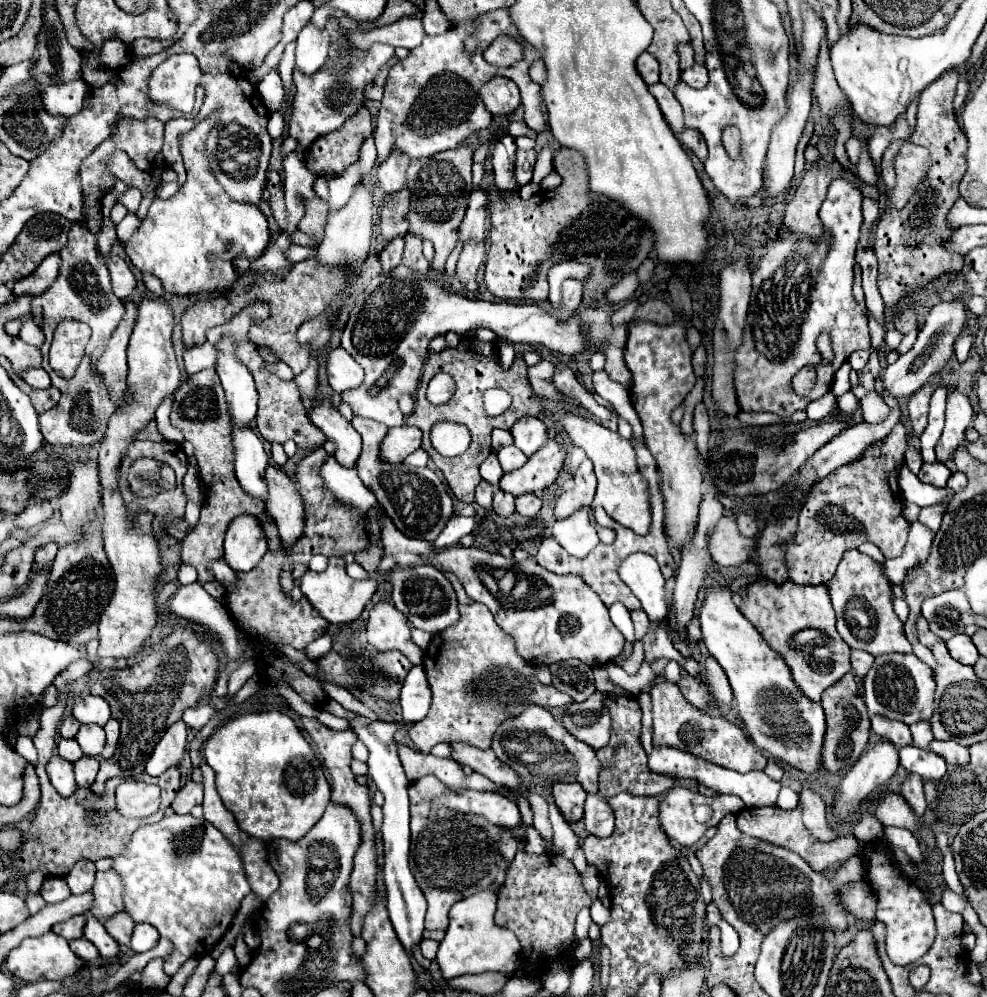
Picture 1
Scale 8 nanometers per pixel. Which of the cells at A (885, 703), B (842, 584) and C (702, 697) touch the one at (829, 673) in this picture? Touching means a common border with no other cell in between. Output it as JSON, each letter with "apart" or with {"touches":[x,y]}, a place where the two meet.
{"A":"apart","B":{"touches":[835,618]},"C":"apart"}

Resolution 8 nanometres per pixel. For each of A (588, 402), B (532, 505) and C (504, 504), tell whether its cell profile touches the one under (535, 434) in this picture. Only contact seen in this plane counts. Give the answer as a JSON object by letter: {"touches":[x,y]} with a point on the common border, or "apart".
{"A":"apart","B":"apart","C":"apart"}

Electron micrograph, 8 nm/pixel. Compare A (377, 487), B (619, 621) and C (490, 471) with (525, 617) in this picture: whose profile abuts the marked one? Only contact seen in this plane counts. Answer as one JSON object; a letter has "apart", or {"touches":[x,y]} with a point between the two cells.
{"A":{"touches":[402,531]},"B":{"touches":[615,625]},"C":"apart"}

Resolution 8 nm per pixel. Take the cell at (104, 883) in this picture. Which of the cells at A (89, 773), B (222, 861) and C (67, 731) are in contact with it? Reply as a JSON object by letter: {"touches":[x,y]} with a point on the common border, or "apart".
{"A":"apart","B":{"touches":[123,887]},"C":"apart"}

